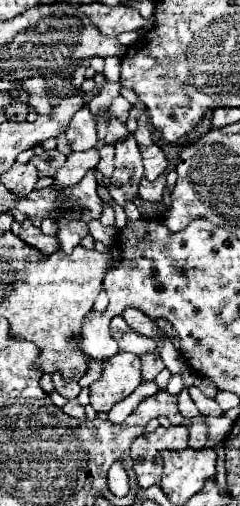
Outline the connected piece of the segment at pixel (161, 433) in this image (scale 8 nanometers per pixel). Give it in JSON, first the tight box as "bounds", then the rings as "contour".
{"bounds":[132,425,188,487],"contour":[[[172,425],[172,427],[158,427],[152,433],[140,435],[132,443],[132,459],[134,471],[138,477],[140,487],[158,485],[163,473],[161,451],[164,449],[186,449],[188,447],[188,427],[186,425]]]}

